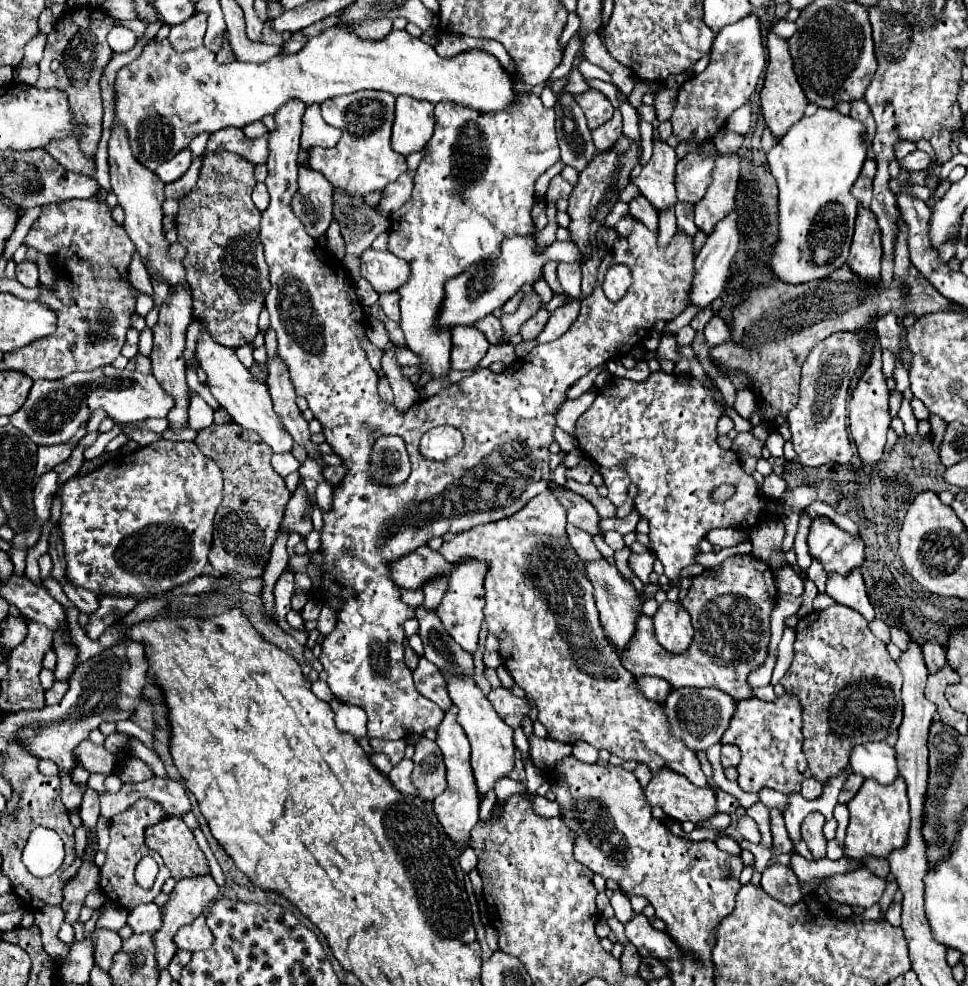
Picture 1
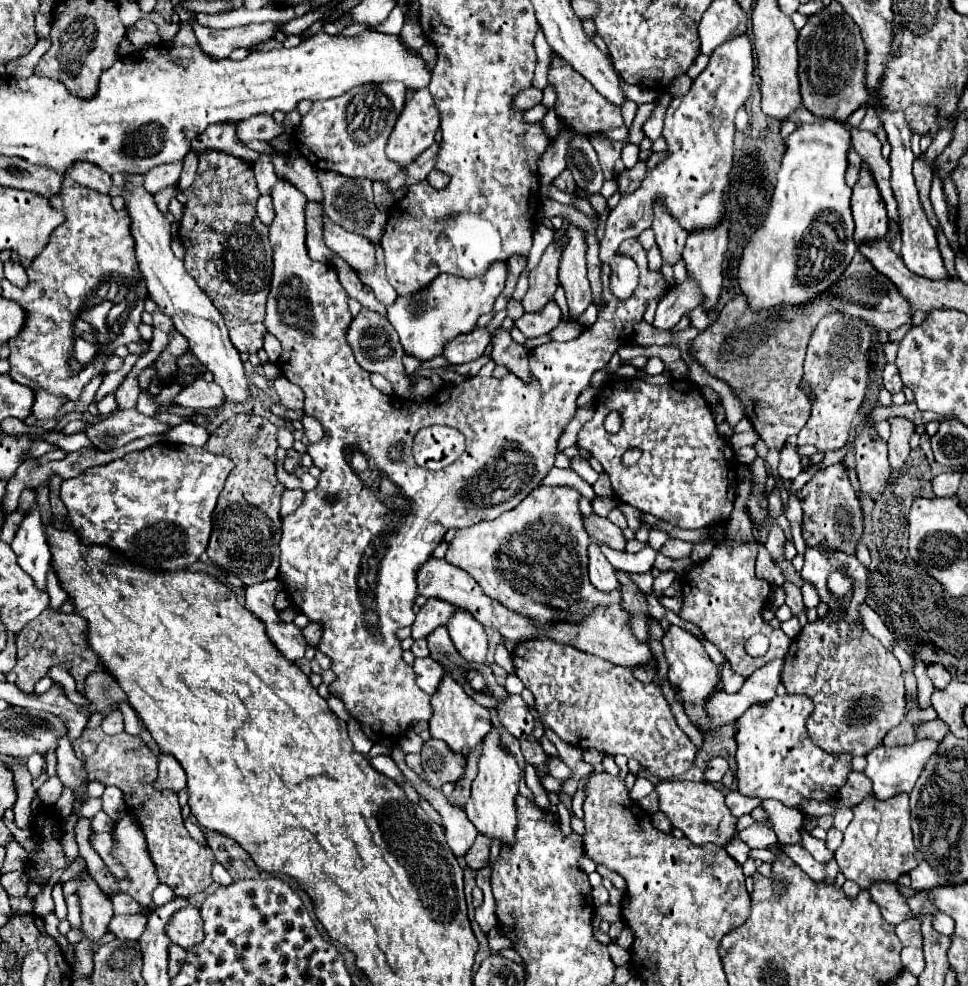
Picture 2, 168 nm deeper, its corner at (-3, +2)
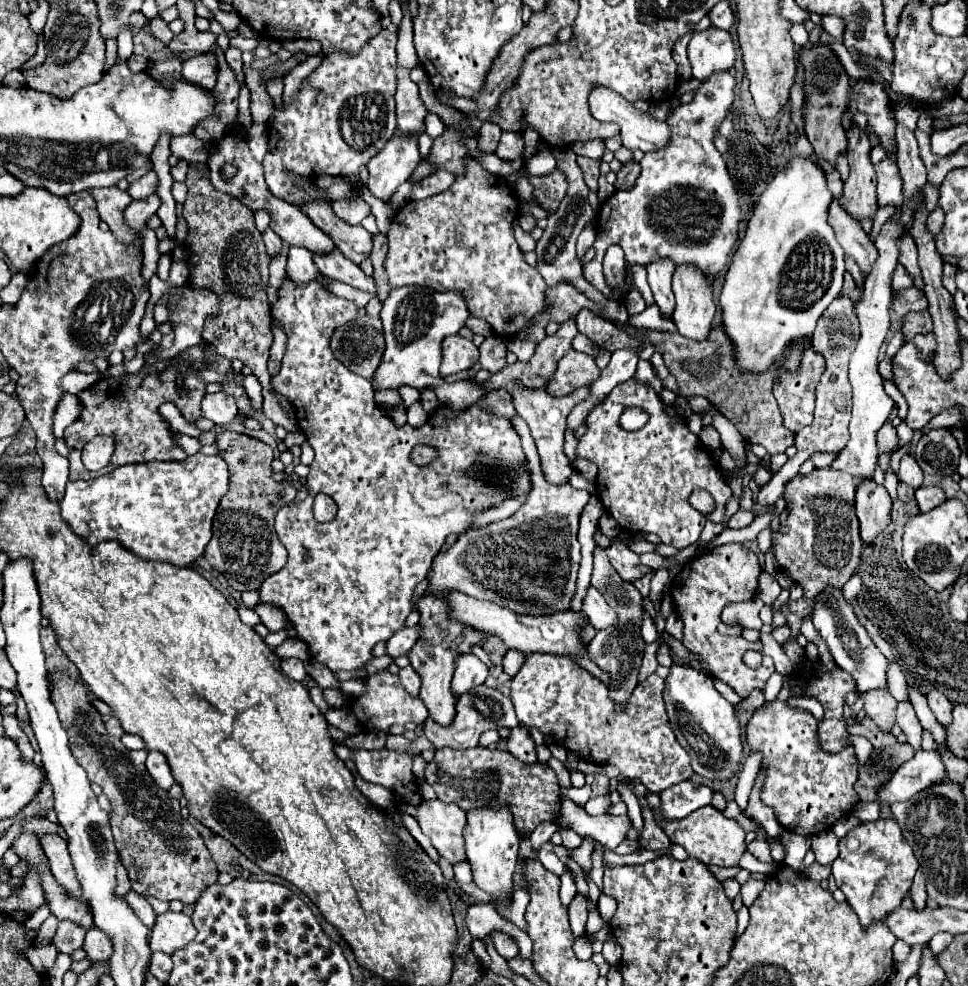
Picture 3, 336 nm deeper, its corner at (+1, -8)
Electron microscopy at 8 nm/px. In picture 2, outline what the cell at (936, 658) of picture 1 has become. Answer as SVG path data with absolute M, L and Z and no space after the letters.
M930 664L928 676L930 676L930 680L934 682L934 688L936 688L936 690L944 690L944 688L950 684L950 680L952 680L950 672L948 672L944 666L940 666L940 664Z

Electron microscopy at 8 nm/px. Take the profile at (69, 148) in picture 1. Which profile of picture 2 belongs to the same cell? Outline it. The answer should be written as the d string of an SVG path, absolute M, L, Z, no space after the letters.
M76 162L68 168L66 176L70 176L72 180L80 182L82 186L88 186L92 190L98 190L102 194L110 194L112 188L112 178L110 174L106 174L102 168L92 166L92 164L84 164L84 162Z

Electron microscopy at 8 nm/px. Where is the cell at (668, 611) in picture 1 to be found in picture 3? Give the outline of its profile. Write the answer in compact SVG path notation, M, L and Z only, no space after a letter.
M672 664L664 688L664 704L680 746L690 754L692 768L706 780L728 780L734 776L742 760L740 724L736 708L726 702L714 688L714 678L698 672L692 666Z

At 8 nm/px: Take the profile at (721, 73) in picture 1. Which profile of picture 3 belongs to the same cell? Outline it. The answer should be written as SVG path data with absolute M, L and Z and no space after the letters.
M734 68L704 80L692 102L672 110L668 118L670 142L660 150L644 154L636 184L630 190L616 192L602 204L596 224L596 256L584 264L584 276L608 298L614 296L610 296L610 288L606 288L602 258L612 244L622 246L628 268L632 264L650 264L658 258L672 258L676 264L694 264L702 272L708 272L708 276L716 276L726 266L728 254L738 240L740 206L726 162L714 144L714 136L726 120L734 96Z

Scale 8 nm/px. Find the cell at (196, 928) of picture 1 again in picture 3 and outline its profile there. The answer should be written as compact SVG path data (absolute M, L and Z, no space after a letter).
M166 912L156 918L156 924L150 934L150 948L152 952L174 954L176 950L184 948L196 936L196 928L184 912Z

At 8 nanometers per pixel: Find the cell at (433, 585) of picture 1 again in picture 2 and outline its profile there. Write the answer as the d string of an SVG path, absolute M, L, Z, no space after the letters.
M430 598L422 608L420 612L416 614L416 620L412 624L412 638L418 640L418 638L426 638L430 632L434 632L438 626L446 626L448 624L448 618L454 614L454 606L450 606L448 602L444 600L436 600L436 598Z

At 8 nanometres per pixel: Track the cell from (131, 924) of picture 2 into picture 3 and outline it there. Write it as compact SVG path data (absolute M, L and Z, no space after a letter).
M94 926L86 934L84 950L92 962L98 962L98 960L108 960L110 954L114 952L114 946L112 946L112 940L100 928Z

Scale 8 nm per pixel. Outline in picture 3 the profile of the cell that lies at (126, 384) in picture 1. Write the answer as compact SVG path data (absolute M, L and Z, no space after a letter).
M226 392L206 394L202 400L202 416L212 420L218 426L228 424L236 414L238 414L238 406L234 398L228 396Z

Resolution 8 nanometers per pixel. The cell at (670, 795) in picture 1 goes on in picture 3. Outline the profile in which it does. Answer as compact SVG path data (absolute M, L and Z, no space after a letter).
M714 806L700 808L698 812L692 812L690 816L686 816L684 820L666 820L662 816L662 810L658 808L658 810L654 810L654 818L656 818L658 826L668 834L668 838L674 844L680 844L688 852L688 856L698 858L704 864L736 866L738 860L740 860L740 856L746 850L746 844L744 844L746 832L738 826L738 822L734 818L726 818Z

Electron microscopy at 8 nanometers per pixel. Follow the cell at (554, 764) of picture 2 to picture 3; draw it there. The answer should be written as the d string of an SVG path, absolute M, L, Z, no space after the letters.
M560 796L558 824L568 824L576 834L592 836L608 848L616 848L626 838L626 832L632 828L628 816L590 816L584 808L574 804L566 796Z

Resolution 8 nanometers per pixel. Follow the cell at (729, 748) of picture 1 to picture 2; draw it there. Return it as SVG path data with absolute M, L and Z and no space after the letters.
M714 756L710 762L708 762L708 768L704 772L704 782L708 784L714 784L714 782L720 782L724 772L728 770L728 762L720 756Z

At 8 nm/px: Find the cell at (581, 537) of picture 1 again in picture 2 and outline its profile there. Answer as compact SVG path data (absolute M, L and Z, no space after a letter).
M590 544L588 548L588 556L590 556L590 582L600 590L600 592L612 592L616 590L620 584L616 580L614 568L612 564L604 558L604 554L600 552L600 548L596 544Z

